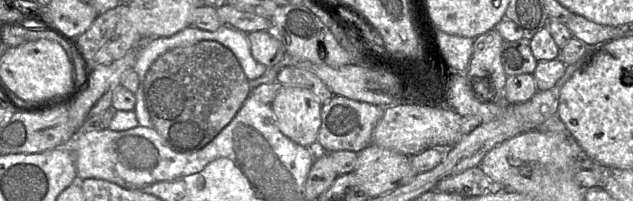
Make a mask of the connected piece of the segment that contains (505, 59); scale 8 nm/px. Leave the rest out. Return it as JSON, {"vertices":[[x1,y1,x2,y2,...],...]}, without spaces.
{"vertices":[[530,39,504,41,500,55,503,70,507,76,533,74,537,60,530,48]]}

